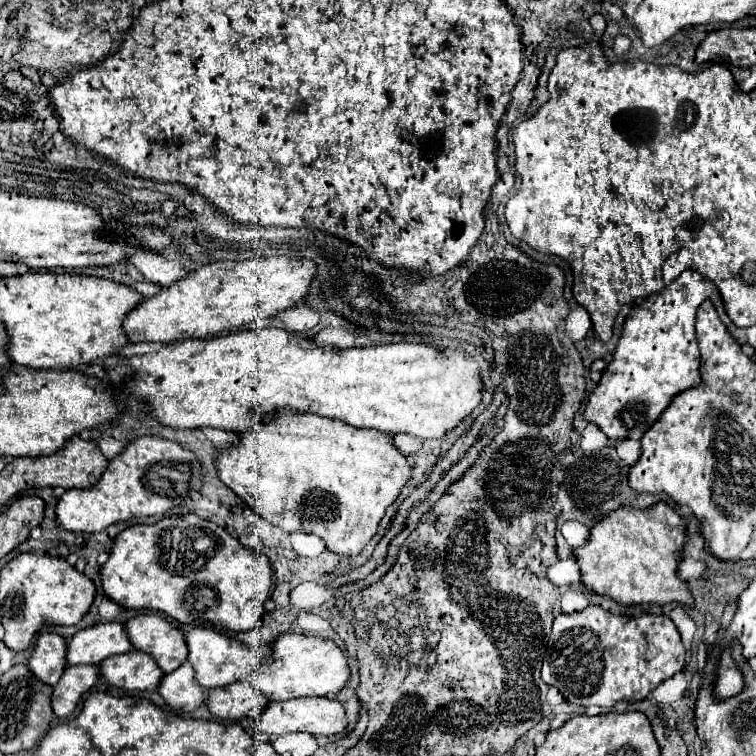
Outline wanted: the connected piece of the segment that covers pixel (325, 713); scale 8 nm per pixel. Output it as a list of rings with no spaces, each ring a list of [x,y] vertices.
[[[310,697],[310,699],[292,699],[292,701],[282,701],[282,703],[270,703],[262,715],[260,715],[260,731],[264,733],[276,733],[276,735],[286,735],[294,731],[304,731],[310,735],[338,735],[346,729],[348,719],[346,711],[340,701],[336,699],[324,699],[324,697]]]

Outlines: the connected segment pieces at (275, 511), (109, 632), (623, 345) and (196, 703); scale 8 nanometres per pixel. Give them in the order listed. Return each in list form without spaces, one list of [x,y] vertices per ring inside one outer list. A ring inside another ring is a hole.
[[[282,411],[238,435],[240,441],[220,451],[216,459],[220,479],[268,523],[288,533],[302,531],[320,535],[326,547],[340,555],[358,555],[368,545],[386,509],[398,499],[402,487],[412,477],[408,457],[396,449],[390,435],[374,429],[356,429],[312,413]]]
[[[96,623],[78,631],[68,641],[68,665],[98,665],[110,655],[128,653],[132,643],[128,641],[122,623]]]
[[[686,269],[660,293],[632,307],[616,347],[616,357],[588,399],[586,421],[596,423],[612,441],[642,439],[678,393],[700,383],[696,311],[708,297],[720,299],[716,285],[698,271]]]
[[[184,663],[176,671],[164,675],[158,691],[166,699],[166,703],[176,711],[188,713],[188,711],[198,709],[206,701],[204,689],[196,681],[196,673],[192,671],[192,667],[188,663]]]

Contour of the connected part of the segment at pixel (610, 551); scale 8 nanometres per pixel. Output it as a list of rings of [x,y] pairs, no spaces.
[[[656,503],[654,507],[640,511],[640,509],[616,509],[608,517],[604,517],[598,525],[590,529],[590,541],[584,547],[574,549],[576,561],[582,571],[582,581],[588,585],[594,593],[612,597],[616,603],[624,605],[666,605],[666,603],[680,603],[686,607],[694,607],[694,599],[688,591],[686,581],[678,577],[678,561],[680,553],[686,545],[686,519],[682,519],[674,509],[670,509],[666,503]]]

